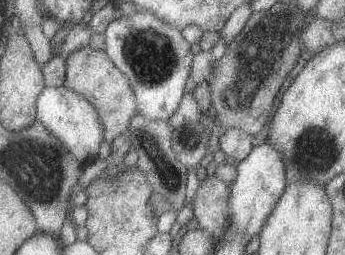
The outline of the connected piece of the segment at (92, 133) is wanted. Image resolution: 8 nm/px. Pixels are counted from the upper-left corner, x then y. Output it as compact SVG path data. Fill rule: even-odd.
M47 87L40 92L36 102L37 122L60 142L60 145L84 167L99 158L100 144L104 139L104 128L97 109L84 96L65 87Z

